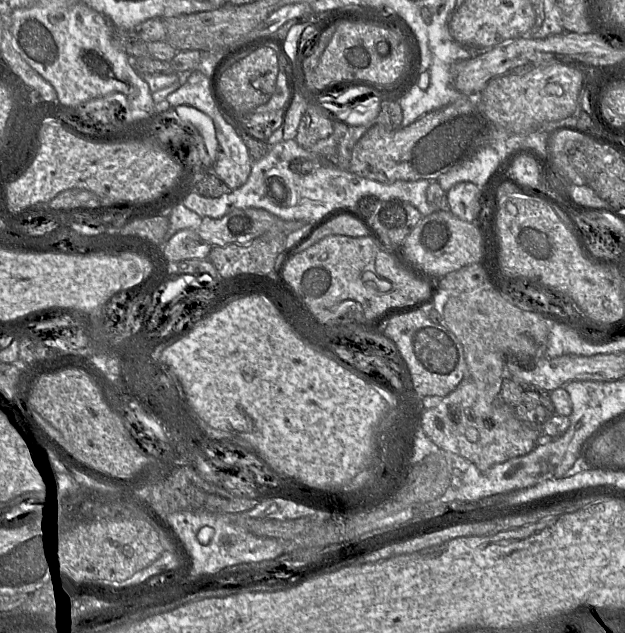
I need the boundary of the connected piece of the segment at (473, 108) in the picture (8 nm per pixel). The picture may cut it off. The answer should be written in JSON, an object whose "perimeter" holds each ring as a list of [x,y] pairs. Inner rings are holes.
{"perimeter":[[[461,97],[424,114],[406,127],[386,129],[382,125],[372,126],[354,146],[348,171],[380,183],[394,183],[398,180],[437,181],[441,175],[468,163],[482,147],[489,144],[489,135],[492,135],[492,124],[479,110],[479,97]]]}

